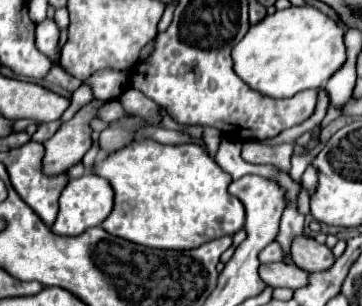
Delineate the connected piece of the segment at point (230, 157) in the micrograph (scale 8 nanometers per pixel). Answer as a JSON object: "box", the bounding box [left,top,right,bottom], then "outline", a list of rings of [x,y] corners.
{"box":[214,138,278,180],"outline":[[[222,138],[214,160],[218,162],[218,166],[224,172],[228,172],[234,180],[238,180],[238,178],[242,178],[246,174],[276,178],[278,172],[272,168],[272,165],[248,164],[248,162],[244,162],[240,158],[240,148],[242,148],[242,142],[240,140],[236,140],[236,138]]]}

